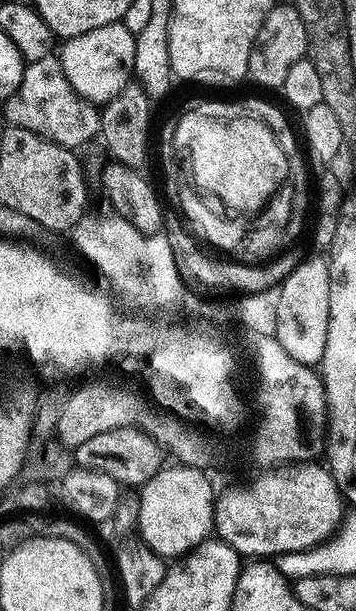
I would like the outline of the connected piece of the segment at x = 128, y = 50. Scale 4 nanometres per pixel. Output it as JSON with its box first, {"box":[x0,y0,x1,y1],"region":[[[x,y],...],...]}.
{"box":[58,22,136,105],"region":[[[123,22],[102,25],[102,29],[90,29],[90,33],[82,33],[73,39],[63,40],[58,58],[66,81],[75,89],[81,99],[87,99],[89,103],[103,105],[119,93],[125,83],[130,79],[130,64],[136,55],[136,36],[129,34]]]}

